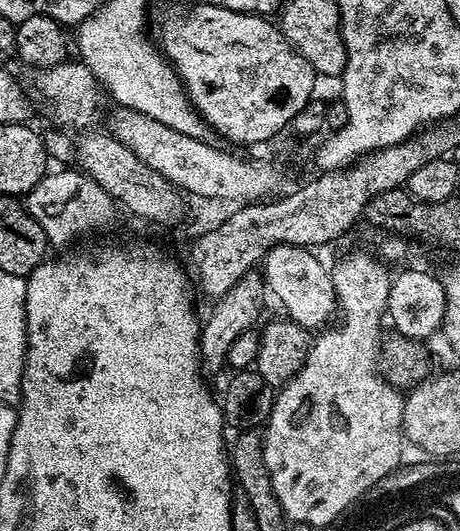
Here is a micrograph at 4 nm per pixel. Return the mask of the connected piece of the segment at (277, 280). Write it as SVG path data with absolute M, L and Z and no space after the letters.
M285 244L271 246L266 251L266 257L261 263L260 270L264 275L265 289L269 293L271 290L278 297L279 304L286 309L283 311L289 318L303 326L305 330L318 332L331 321L330 317L335 317L338 297L334 291L327 263L322 263L314 254L317 253L305 246L287 246Z

